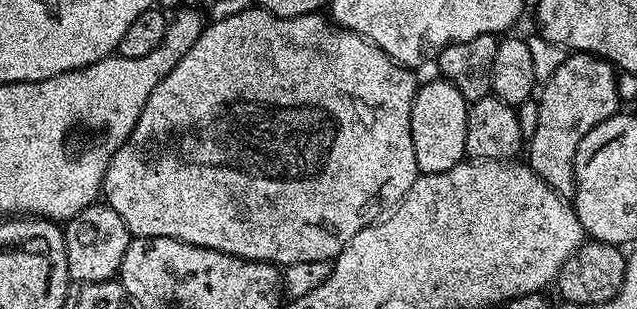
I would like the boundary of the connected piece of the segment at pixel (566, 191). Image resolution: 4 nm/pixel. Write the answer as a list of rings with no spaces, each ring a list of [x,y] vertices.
[[[571,54],[542,85],[543,93],[542,88],[538,93],[539,125],[529,138],[529,167],[558,196],[571,198],[575,195],[575,159],[581,138],[585,138],[593,126],[620,111],[621,101],[617,94],[616,79],[616,69],[598,55]]]

